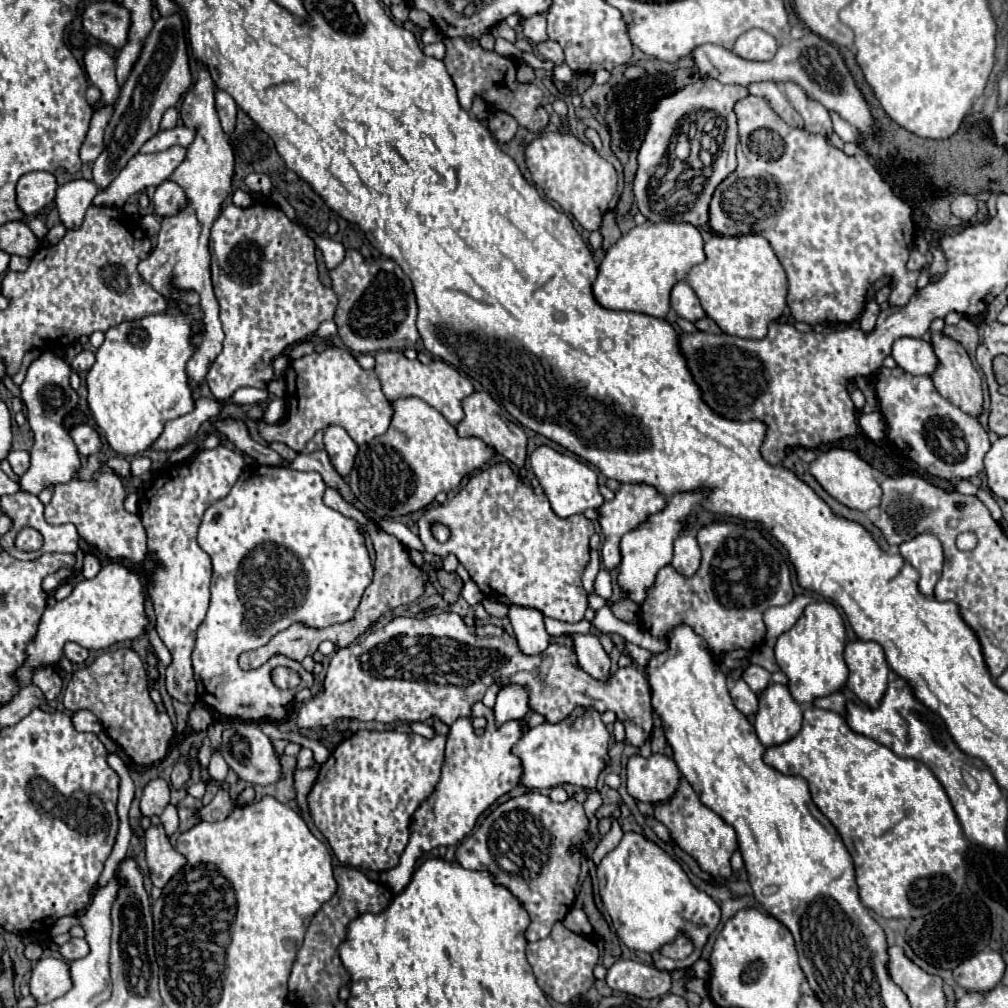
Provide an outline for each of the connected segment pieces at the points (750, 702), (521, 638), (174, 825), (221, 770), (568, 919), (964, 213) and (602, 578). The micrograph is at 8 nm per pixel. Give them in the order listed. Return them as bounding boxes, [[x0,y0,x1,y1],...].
[[730,680,758,716],[510,606,548,656],[160,804,178,838],[208,750,228,780],[562,908,592,932],[950,194,978,220],[594,570,612,600]]

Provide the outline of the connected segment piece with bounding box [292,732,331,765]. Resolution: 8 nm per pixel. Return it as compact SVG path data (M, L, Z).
M300 732L292 733L292 740L300 744L302 747L310 748L314 754L314 758L320 765L326 762L331 752L318 740L308 739L300 734Z

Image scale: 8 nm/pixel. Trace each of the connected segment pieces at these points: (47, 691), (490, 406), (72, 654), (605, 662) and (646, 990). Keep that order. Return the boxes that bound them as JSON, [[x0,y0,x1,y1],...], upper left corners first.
[[34,666,62,700],[456,392,526,466],[64,642,88,664],[566,632,610,680],[606,960,670,998]]

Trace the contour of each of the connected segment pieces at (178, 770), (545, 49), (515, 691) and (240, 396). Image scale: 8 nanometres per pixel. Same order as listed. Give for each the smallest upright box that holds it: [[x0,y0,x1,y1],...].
[[170,764,190,790],[536,40,564,64],[494,684,528,724],[232,388,270,404]]

